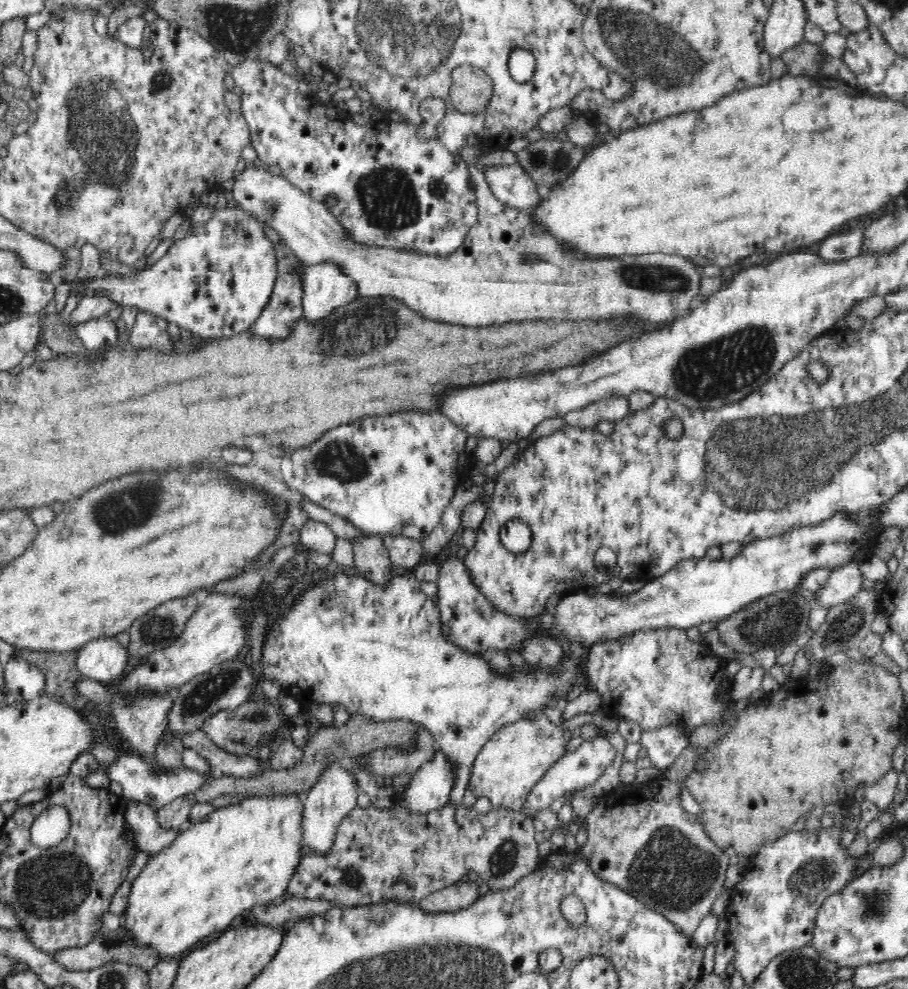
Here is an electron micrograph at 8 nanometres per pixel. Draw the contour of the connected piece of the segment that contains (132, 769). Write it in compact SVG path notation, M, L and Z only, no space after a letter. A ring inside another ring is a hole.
M127 751L118 753L117 758L112 764L106 767L108 781L117 783L123 791L122 797L130 799L130 801L138 801L150 805L157 812L164 804L173 802L176 798L184 797L193 791L199 790L209 778L182 767L178 771L169 772L160 770L155 765L147 764L145 760L138 758L133 752ZM151 766L153 768L151 769ZM153 770L159 771L155 774Z

